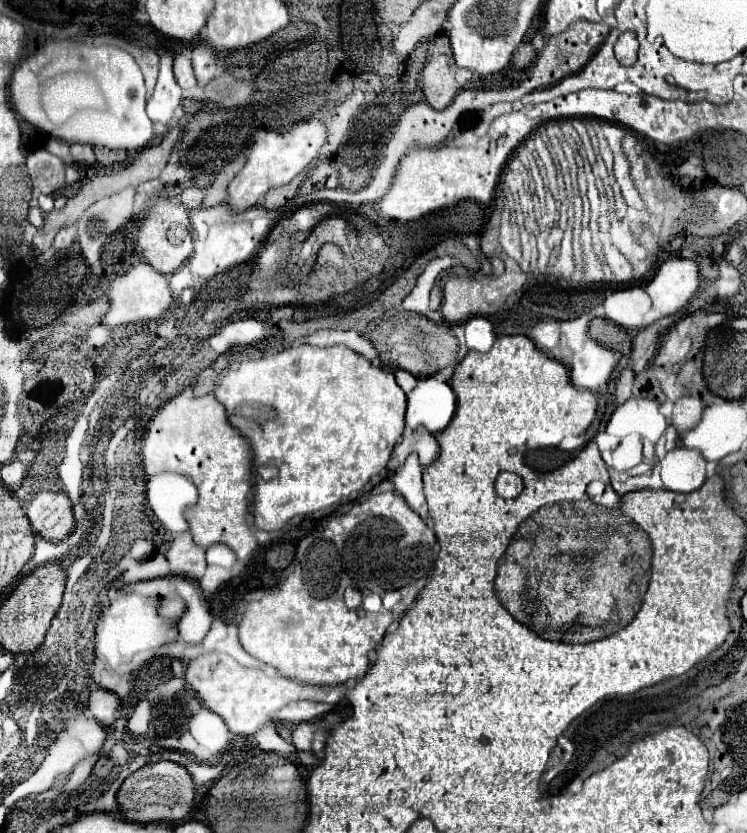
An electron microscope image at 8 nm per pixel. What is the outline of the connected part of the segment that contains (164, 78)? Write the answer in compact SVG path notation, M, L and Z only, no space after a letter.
M165 55L159 67L159 81L153 97L147 101L147 115L153 123L169 125L175 109L181 105L181 87L173 77L173 55Z

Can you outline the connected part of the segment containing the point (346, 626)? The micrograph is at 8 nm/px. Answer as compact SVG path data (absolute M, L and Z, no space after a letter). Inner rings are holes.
M391 491L371 495L369 499L353 505L347 513L331 517L321 531L315 531L313 537L301 541L291 565L293 573L287 575L279 587L267 591L263 599L247 605L239 627L239 639L247 653L305 685L341 685L349 679L359 679L369 671L369 653L381 643L387 627L413 605L419 591L431 581L437 559L435 549L437 539L433 529L429 529L413 509L409 509L399 493ZM349 585L357 587L365 595L385 595L387 591L397 589L401 593L401 601L391 611L383 609L373 615L355 615L343 599Z

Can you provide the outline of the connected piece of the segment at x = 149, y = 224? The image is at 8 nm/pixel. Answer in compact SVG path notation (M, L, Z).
M173 143L171 155L169 155L169 163L165 167L165 173L161 171L161 175L153 181L147 181L139 187L139 191L143 193L145 199L151 199L153 205L147 209L145 219L141 221L139 227L139 235L137 235L137 245L141 247L145 259L149 261L149 265L163 273L175 273L191 255L193 251L193 241L191 241L191 221L189 221L189 213L191 209L205 209L209 207L209 203L205 205L203 197L205 193L197 187L195 183L195 173L189 167L183 167L179 163L183 155L181 143Z

